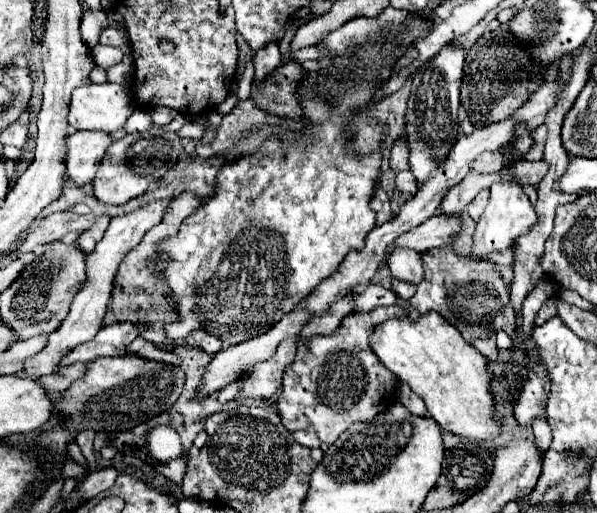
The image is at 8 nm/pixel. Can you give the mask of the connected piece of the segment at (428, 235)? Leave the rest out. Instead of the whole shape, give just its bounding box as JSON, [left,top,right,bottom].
[388,214,462,252]

